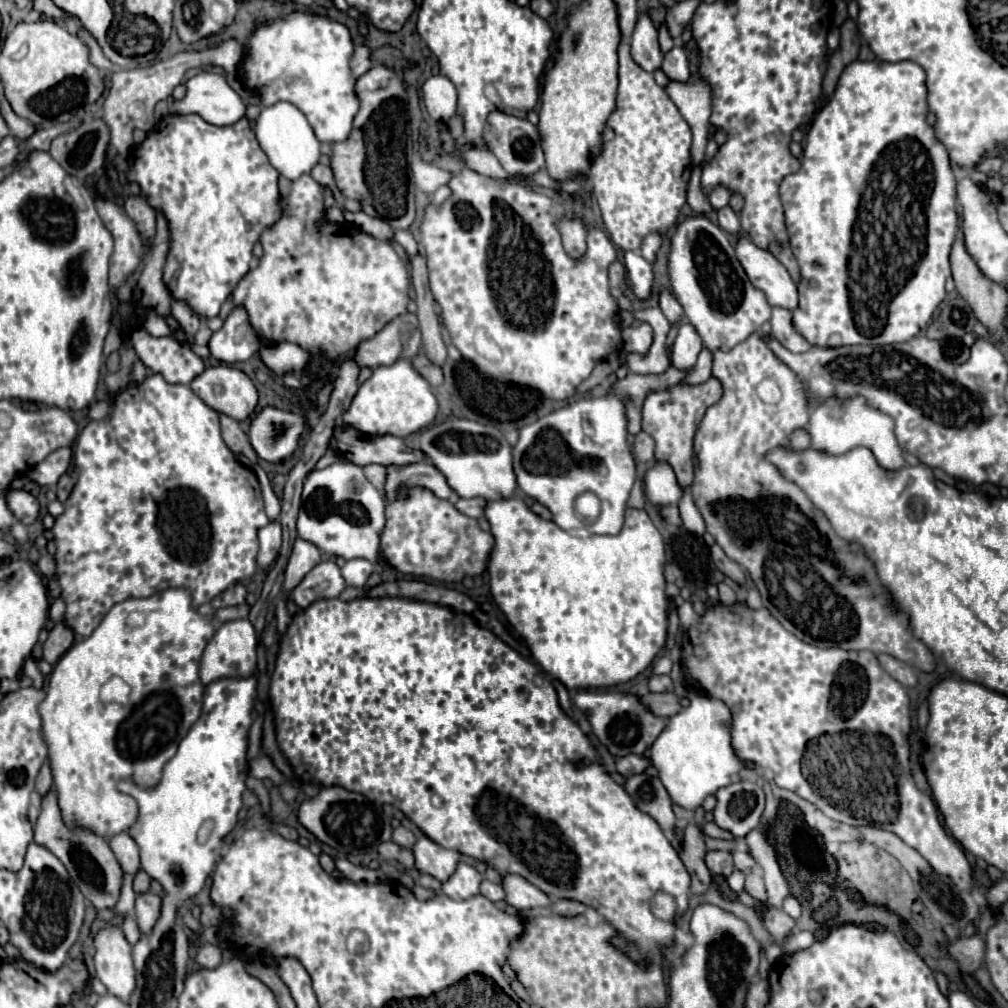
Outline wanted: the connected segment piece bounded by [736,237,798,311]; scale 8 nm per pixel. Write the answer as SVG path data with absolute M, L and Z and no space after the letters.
M742 237L736 245L736 255L752 285L766 293L772 307L790 311L798 307L798 287L786 267L770 251L764 251L750 239Z

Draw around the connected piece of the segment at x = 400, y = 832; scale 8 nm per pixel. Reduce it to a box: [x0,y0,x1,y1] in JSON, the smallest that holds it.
[392,827,416,849]

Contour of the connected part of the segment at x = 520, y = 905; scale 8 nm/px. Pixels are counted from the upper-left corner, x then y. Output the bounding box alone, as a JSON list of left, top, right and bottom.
[504,875,550,909]

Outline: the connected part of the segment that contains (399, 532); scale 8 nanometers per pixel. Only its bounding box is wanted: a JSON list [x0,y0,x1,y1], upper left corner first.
[380,487,494,583]

